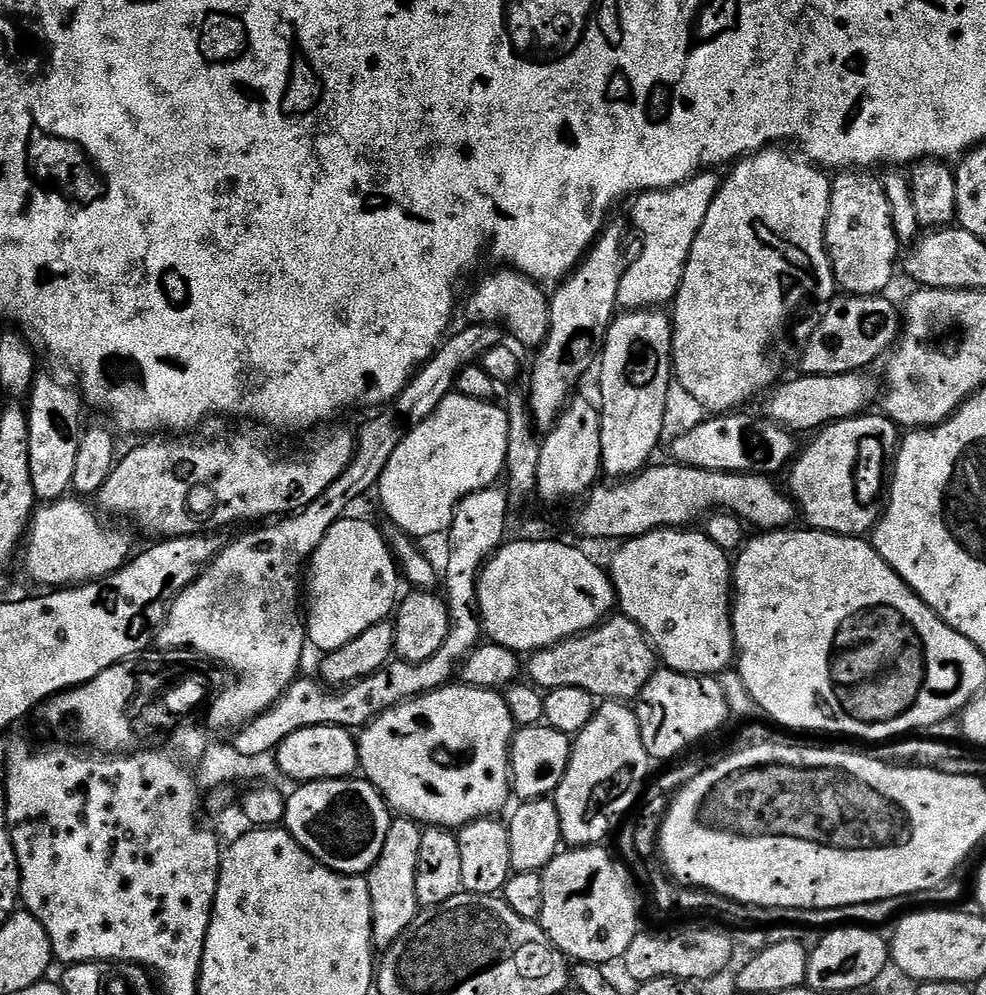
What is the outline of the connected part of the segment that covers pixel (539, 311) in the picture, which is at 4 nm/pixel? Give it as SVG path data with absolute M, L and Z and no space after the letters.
M504 266L492 270L488 277L476 288L476 293L468 300L468 320L506 327L512 331L514 338L522 342L525 349L536 350L548 336L550 310L548 309L549 293L543 292L537 281Z

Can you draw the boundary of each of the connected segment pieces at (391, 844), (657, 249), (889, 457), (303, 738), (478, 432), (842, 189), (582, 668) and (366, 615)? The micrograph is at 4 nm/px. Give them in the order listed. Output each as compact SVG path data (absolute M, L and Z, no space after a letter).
M397 815L386 834L386 846L366 873L370 902L372 903L372 946L376 950L387 950L392 943L414 922L417 912L421 911L418 894L414 890L416 867L418 867L418 846L422 828L415 820Z
M706 170L684 183L670 188L639 193L630 212L632 224L641 237L638 256L625 267L619 283L617 307L623 311L641 311L671 303L681 286L685 263L694 238L702 228L706 213L720 188L721 179Z
M868 415L825 424L791 461L786 488L809 529L860 538L871 533L884 515L902 432L887 416Z
M306 726L302 730L294 730L290 738L286 738L276 747L274 753L279 775L289 776L297 785L308 784L312 780L347 780L357 775L360 767L360 746L357 737L347 728L338 726Z
M453 392L438 404L430 417L408 432L390 456L376 487L380 504L387 518L398 527L396 529L416 540L443 535L452 525L453 514L462 498L482 488L489 488L501 479L508 448L507 414L507 409L496 405L495 401L466 398Z
M844 170L840 177L832 180L832 201L828 211L828 221L824 231L824 245L828 247L828 257L836 283L850 296L878 296L892 280L896 272L896 255L902 245L894 234L894 222L890 218L890 202L886 202L884 181L879 175L871 176L868 170Z
M609 615L588 632L572 636L549 648L540 648L526 660L526 676L541 690L578 686L604 702L632 702L658 670L658 657L648 635L630 617Z
M348 519L330 526L306 565L306 640L320 654L338 650L362 630L388 620L401 595L402 576L386 536L384 540L368 520Z

